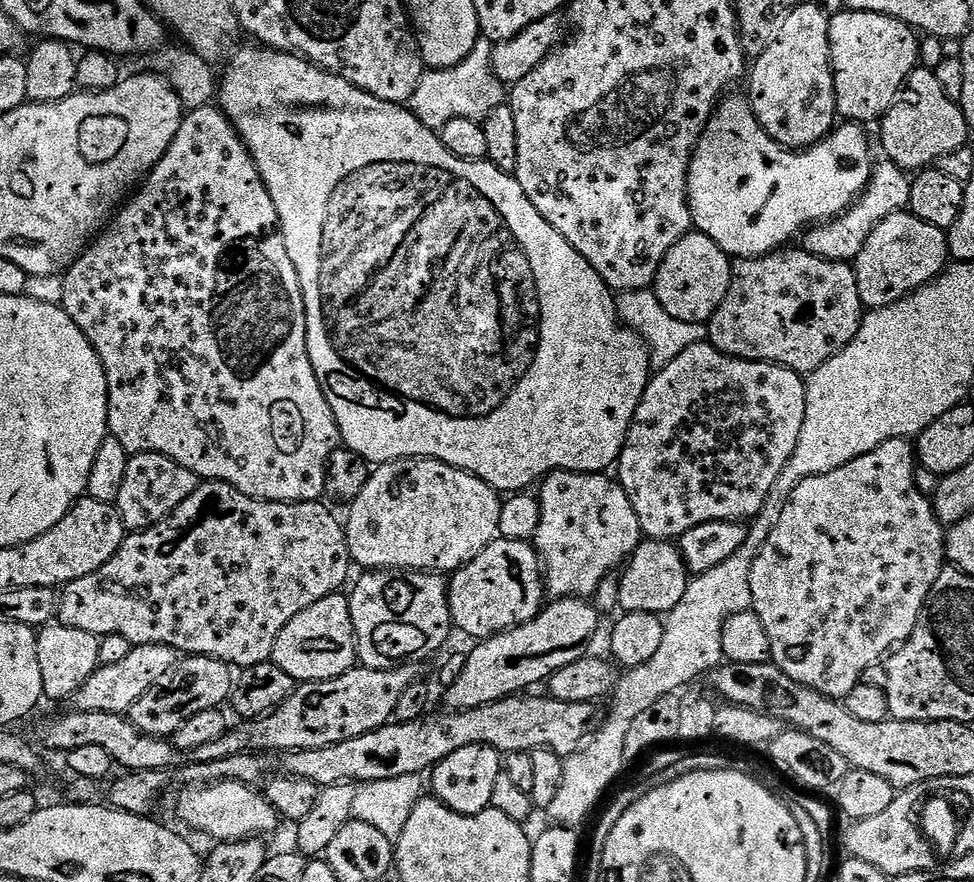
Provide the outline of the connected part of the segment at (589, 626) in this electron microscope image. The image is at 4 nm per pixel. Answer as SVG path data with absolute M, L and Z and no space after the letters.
M567 596L565 600L553 599L551 603L541 607L540 613L533 620L528 620L510 629L509 632L489 636L487 640L479 641L473 652L467 653L468 661L462 674L458 674L458 682L447 685L446 688L446 704L449 709L465 712L483 704L493 704L505 700L508 696L523 693L531 689L528 688L531 684L543 685L555 672L562 670L562 666L570 666L570 662L578 662L586 655L587 648L584 647L587 646L588 639L600 628L600 616L596 613L595 606L578 596Z

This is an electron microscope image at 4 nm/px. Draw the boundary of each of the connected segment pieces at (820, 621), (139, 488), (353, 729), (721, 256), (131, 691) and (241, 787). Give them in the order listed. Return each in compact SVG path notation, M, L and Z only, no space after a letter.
M907 439L882 442L870 454L862 454L854 458L854 462L846 462L846 466L838 466L838 470L830 470L830 474L818 474L806 478L790 494L790 498L780 510L778 526L766 538L766 546L754 558L754 566L750 570L750 592L752 594L751 611L762 622L772 647L771 663L777 664L794 682L804 684L828 696L831 700L843 701L845 696L854 690L865 679L869 668L879 665L897 646L909 640L914 634L926 612L928 596L932 593L934 582L946 567L946 528L936 519L933 501L924 497L922 489L916 485L916 464L918 468L918 452L912 448Z
M137 452L128 460L122 494L118 494L114 506L120 511L125 529L149 528L178 510L178 506L182 506L182 502L194 494L197 483L198 477L194 473L169 456L157 452Z
M409 662L398 668L365 668L357 666L346 674L329 680L318 680L315 683L304 682L297 687L286 702L282 702L263 718L241 723L241 728L233 727L222 738L210 742L206 746L198 746L198 750L190 753L194 763L206 763L214 759L224 759L230 755L238 755L253 750L299 750L301 748L325 748L338 742L346 742L350 738L358 738L362 734L370 734L384 727L395 717L398 698L406 694L406 690L418 678L415 663Z
M691 231L666 254L654 281L654 298L675 320L704 324L711 320L732 285L734 264L706 234Z
M137 644L122 662L101 664L90 678L76 691L74 708L77 712L109 712L119 716L131 713L134 702L158 683L178 663L178 652L165 644Z
M219 780L213 784L194 784L192 787L181 787L176 800L176 812L192 828L197 828L200 832L205 832L208 836L213 836L213 841L227 842L230 840L250 840L259 837L260 832L272 832L276 828L278 813L268 801L267 795L263 791L257 790L251 784L243 784L234 780Z

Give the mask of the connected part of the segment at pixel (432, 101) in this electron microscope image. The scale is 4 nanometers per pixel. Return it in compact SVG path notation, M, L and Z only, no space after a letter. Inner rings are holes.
M481 38L466 59L458 62L458 66L425 71L418 82L418 90L414 90L412 95L410 111L433 130L443 129L444 124L454 118L487 121L489 114L506 104L506 86L492 69L492 49L493 45L487 39Z

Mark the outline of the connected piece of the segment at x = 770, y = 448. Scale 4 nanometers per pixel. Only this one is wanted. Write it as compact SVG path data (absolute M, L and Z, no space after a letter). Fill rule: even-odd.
M707 342L685 348L661 368L664 369L657 376L655 373L649 379L646 390L642 394L618 461L618 469L620 468L618 482L626 490L634 506L634 512L638 514L641 533L650 540L671 541L673 538L684 536L686 530L694 530L694 526L702 526L706 522L719 520L744 522L749 518L755 518L762 510L774 482L778 482L778 476L782 474L786 462L790 462L798 446L798 438L802 434L802 422L806 418L805 377L792 368L782 367L781 364L765 364L762 360L738 360L734 356L718 351Z

